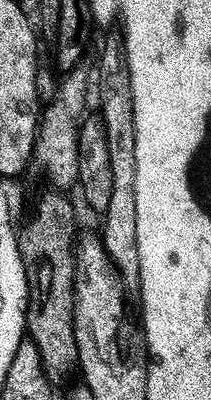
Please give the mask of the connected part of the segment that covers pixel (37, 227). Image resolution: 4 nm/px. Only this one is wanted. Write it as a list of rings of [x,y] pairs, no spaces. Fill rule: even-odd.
[[[48,189],[37,199],[37,204],[33,207],[33,216],[25,223],[25,228],[20,228],[17,236],[17,244],[19,245],[19,253],[21,254],[21,260],[23,261],[23,269],[25,270],[25,276],[27,277],[27,285],[29,286],[29,303],[25,307],[25,330],[28,338],[33,340],[33,343],[39,349],[39,357],[43,361],[45,371],[49,374],[50,380],[58,381],[69,370],[74,370],[77,362],[77,342],[75,341],[75,329],[73,328],[73,280],[75,278],[75,240],[78,238],[79,232],[77,232],[77,215],[73,212],[73,203],[68,199],[66,192],[61,189]]]

